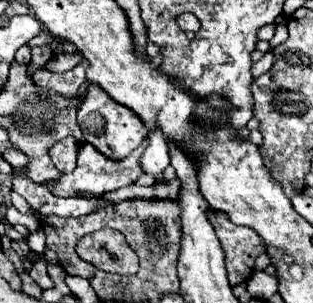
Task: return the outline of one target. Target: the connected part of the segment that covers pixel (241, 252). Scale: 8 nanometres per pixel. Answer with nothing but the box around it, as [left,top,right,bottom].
[210,213,264,285]

